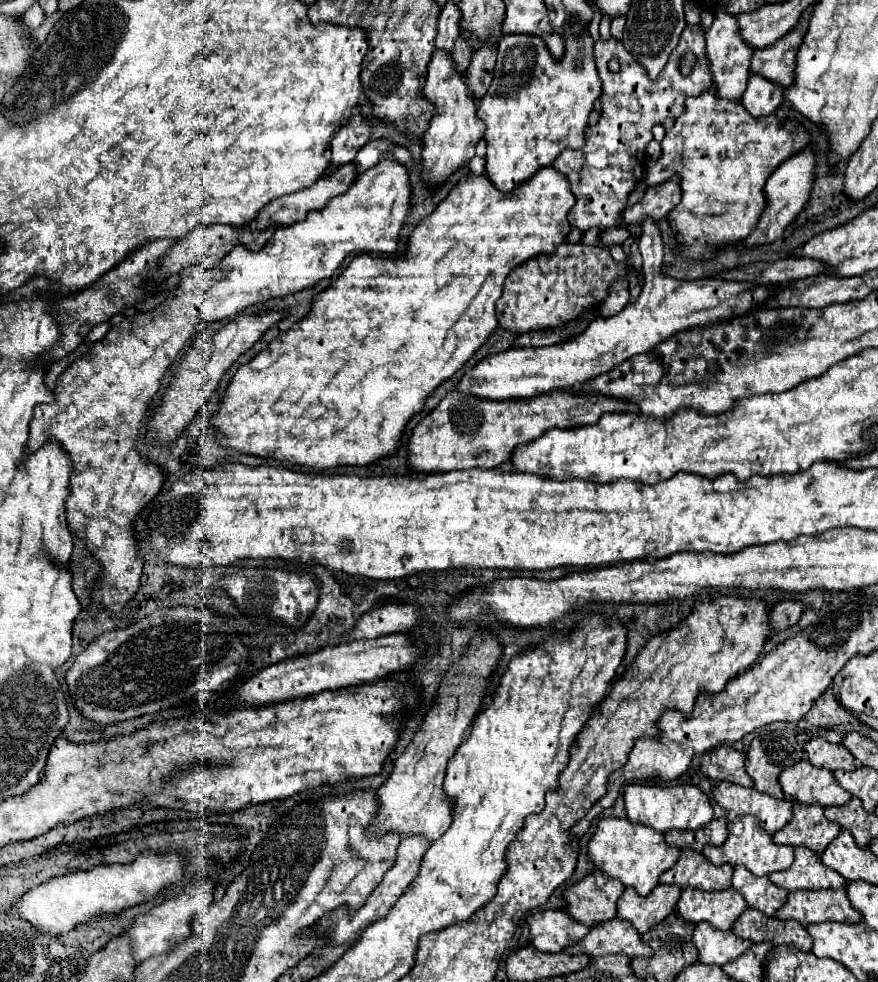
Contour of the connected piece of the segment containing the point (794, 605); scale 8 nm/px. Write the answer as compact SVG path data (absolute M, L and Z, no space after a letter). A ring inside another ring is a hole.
M784 600L784 602L776 604L772 608L772 628L774 628L774 634L782 632L784 628L794 626L800 620L802 610L804 610L804 604L798 602L798 600Z

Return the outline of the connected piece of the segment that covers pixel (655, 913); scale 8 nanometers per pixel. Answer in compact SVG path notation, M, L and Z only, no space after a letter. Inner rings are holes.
M660 884L646 898L638 896L636 890L626 888L618 900L618 916L622 920L628 920L640 934L644 934L676 908L680 894L682 888L676 884Z

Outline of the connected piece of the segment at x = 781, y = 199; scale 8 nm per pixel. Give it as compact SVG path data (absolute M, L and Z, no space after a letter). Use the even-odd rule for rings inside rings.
M806 148L806 150L798 152L796 156L788 158L788 162L782 162L764 186L766 208L760 214L760 220L758 220L754 232L744 240L744 248L754 248L754 246L764 246L764 244L776 242L784 234L784 228L806 206L808 196L810 196L810 188L812 188L812 180L814 180L814 152L810 148Z

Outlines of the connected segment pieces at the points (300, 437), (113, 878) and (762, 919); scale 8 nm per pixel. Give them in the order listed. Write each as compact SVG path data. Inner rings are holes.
M552 166L542 168L538 174L534 174L528 182L514 188L510 194L502 194L500 190L496 190L496 186L492 186L492 182L484 174L482 176L470 174L462 178L458 186L450 190L448 198L440 202L438 208L414 228L404 256L400 258L384 258L384 256L370 256L370 254L356 256L348 264L348 268L330 284L330 288L326 288L314 298L312 310L304 320L296 322L288 332L280 334L274 342L270 342L252 362L238 368L230 386L224 392L224 398L220 400L220 410L210 420L216 442L224 448L234 448L242 454L286 460L290 464L300 464L318 470L328 470L336 466L370 466L380 458L396 454L402 432L410 422L410 418L414 418L422 410L426 398L442 382L446 382L456 370L460 370L468 362L468 358L488 340L492 330L498 326L494 304L500 298L502 294L500 288L506 276L512 272L512 268L520 266L522 262L526 262L536 254L552 254L552 250L558 244L566 242L566 236L570 232L566 214L574 206L574 202L576 198L568 190L568 182L564 182L564 176L556 172Z
M152 852L140 854L132 864L96 866L86 872L58 876L18 898L14 904L14 914L32 922L44 934L66 934L78 924L96 918L96 914L118 914L124 908L152 900L164 886L176 882L182 876L182 866L184 858L180 854L160 856Z
M748 908L742 912L742 916L736 920L732 932L740 938L752 940L752 942L772 942L778 944L792 944L802 952L810 952L812 938L808 930L796 922L796 920L778 920L778 918L766 918L766 914Z

